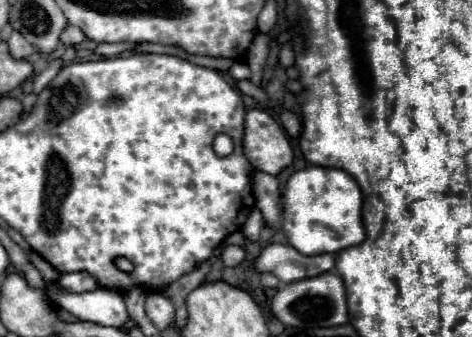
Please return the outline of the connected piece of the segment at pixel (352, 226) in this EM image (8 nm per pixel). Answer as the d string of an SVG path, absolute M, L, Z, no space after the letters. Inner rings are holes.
M309 166L295 172L285 186L285 204L283 204L283 230L287 232L289 244L301 254L335 254L343 248L355 246L365 240L365 230L361 222L361 190L357 182L337 168Z

